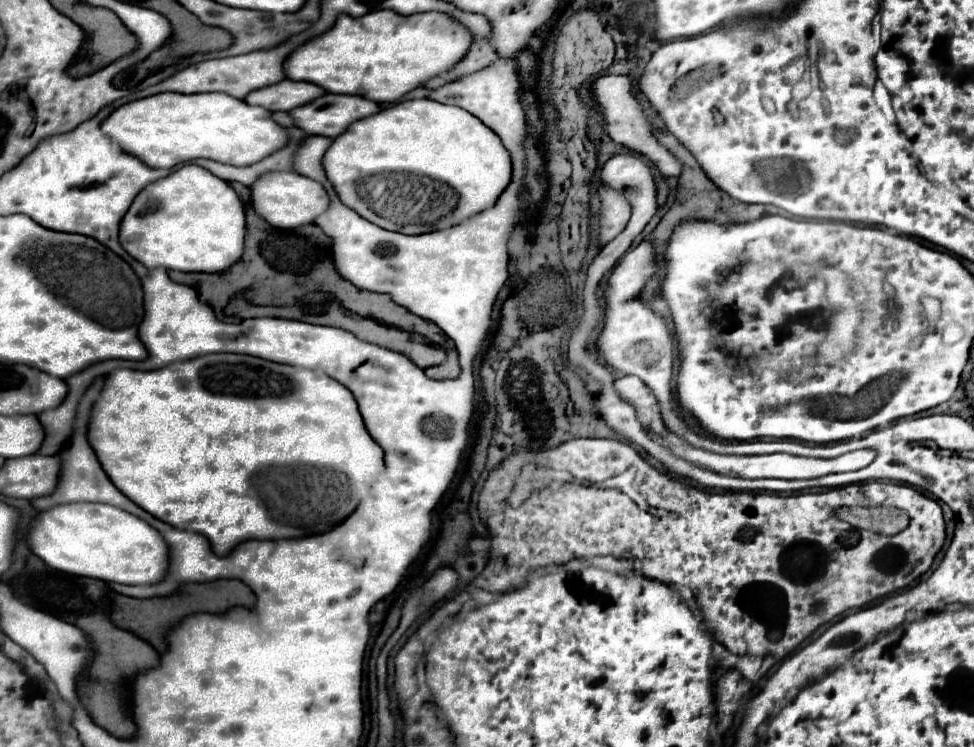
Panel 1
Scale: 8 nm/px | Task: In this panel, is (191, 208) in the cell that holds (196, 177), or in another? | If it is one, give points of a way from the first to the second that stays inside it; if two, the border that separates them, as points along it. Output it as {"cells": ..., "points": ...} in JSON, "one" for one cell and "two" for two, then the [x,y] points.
{"cells":"one","points":[[192,193]]}

